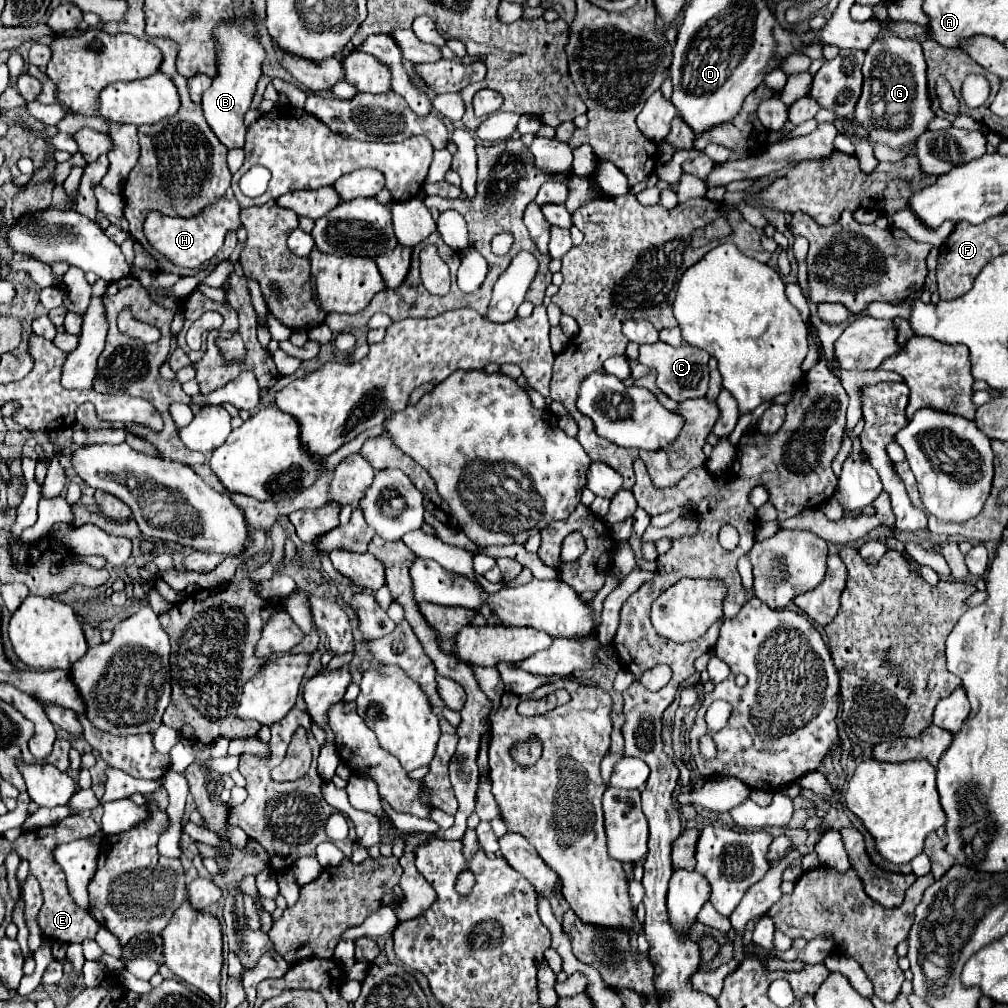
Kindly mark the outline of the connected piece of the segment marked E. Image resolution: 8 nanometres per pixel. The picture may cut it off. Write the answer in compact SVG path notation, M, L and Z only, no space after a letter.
M73 815L73 817L67 817L65 821L61 821L59 825L49 825L49 827L41 827L41 829L23 833L15 843L9 845L9 853L15 851L21 859L27 859L29 861L29 873L33 877L37 877L37 881L40 883L45 903L43 903L43 907L38 915L38 923L41 931L43 931L43 937L49 939L49 941L83 943L85 939L95 939L95 933L101 927L95 921L95 917L89 913L89 909L79 907L75 903L75 899L69 895L67 881L65 881L65 873L51 859L51 851L59 843L69 843L69 841L87 839L87 837L99 837L99 835L101 835L101 829L99 829L99 825L91 817L83 819L81 815Z

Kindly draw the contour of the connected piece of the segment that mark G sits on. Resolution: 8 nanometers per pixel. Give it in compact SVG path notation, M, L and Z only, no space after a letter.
M883 25L879 37L865 51L863 93L855 109L855 119L865 127L865 131L869 131L871 143L901 147L927 131L927 125L935 115L927 95L925 69L927 65L921 43L913 39L901 39Z

